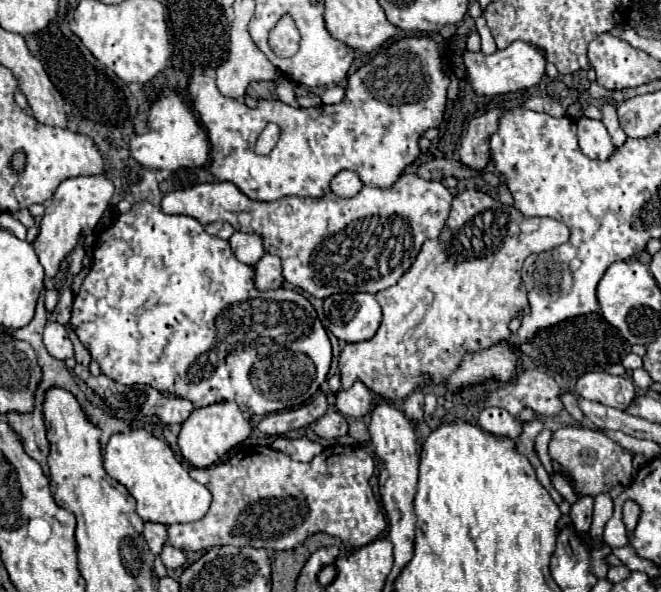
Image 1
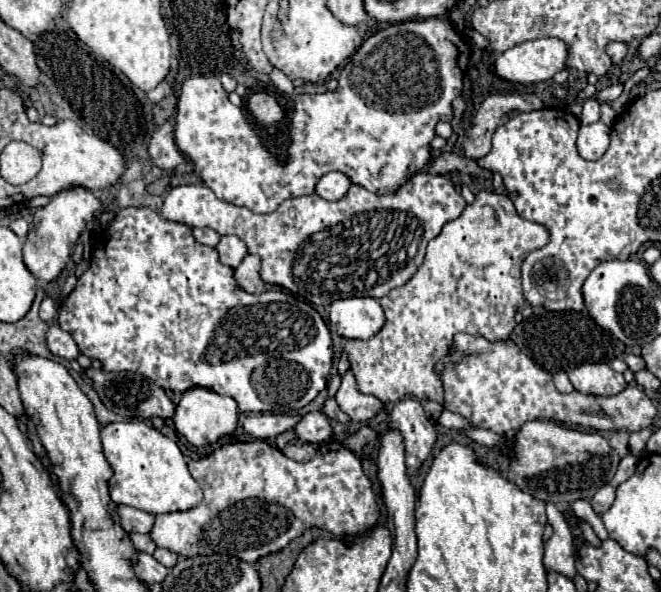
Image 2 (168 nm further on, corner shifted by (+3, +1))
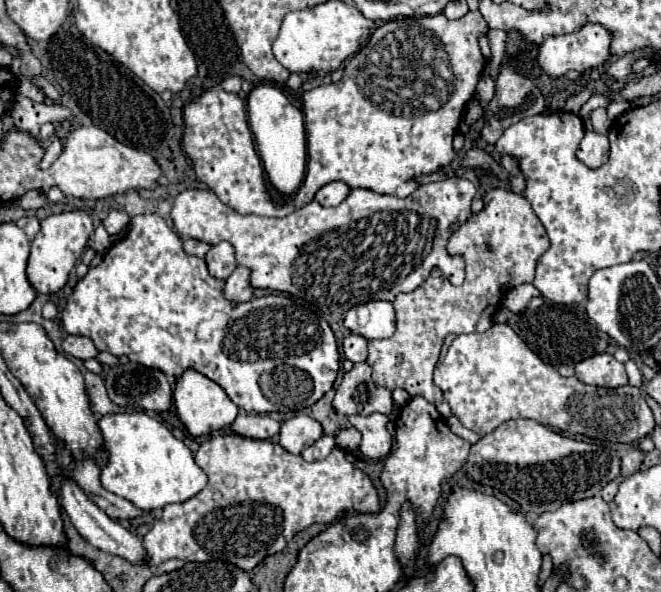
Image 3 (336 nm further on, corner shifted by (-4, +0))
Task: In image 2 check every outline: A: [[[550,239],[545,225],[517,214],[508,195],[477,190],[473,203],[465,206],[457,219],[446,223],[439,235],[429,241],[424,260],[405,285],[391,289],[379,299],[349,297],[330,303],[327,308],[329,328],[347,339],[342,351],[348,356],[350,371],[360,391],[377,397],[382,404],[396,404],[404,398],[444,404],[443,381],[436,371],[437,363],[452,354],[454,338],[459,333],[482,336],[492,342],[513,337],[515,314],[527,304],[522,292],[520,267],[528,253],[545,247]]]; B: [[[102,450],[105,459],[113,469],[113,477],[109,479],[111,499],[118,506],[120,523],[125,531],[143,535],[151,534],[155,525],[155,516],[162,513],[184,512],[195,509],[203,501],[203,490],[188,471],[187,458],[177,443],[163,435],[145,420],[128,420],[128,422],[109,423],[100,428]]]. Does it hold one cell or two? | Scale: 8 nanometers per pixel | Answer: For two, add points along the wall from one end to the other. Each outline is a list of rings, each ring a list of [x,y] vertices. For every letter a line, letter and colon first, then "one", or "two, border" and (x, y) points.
A: two, border (378, 299), (378, 303), (385, 314), (382, 326), (370, 338), (347, 339)
B: two, border (117, 505), (127, 504), (150, 512), (154, 516)

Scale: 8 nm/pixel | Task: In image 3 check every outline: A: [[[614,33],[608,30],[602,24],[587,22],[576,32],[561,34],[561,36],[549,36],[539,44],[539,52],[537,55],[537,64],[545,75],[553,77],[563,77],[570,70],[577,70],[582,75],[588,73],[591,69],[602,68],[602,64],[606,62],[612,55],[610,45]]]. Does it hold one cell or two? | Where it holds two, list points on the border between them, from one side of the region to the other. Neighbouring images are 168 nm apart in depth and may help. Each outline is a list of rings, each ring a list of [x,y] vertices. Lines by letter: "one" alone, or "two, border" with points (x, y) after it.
A: one

